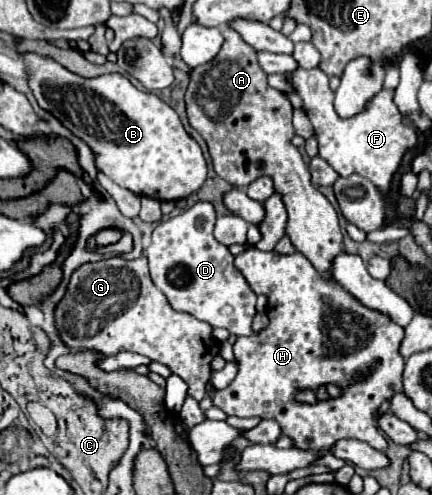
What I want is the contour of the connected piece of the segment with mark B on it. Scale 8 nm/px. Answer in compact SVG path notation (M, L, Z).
M22 53L22 61L28 69L28 85L38 101L38 105L52 113L66 129L80 137L96 155L96 167L108 175L116 185L144 197L158 201L178 201L196 193L206 181L206 159L200 151L200 145L184 131L176 111L164 103L154 93L142 91L130 83L120 73L108 73L94 79L80 77L66 67L62 67L52 57Z

